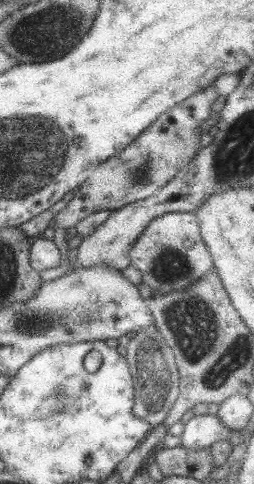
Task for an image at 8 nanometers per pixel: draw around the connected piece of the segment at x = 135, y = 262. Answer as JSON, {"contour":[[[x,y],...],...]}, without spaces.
{"contour":[[[168,212],[151,220],[133,243],[129,258],[131,265],[143,275],[143,283],[162,293],[185,290],[214,268],[213,257],[203,242],[199,218],[194,212]]]}

